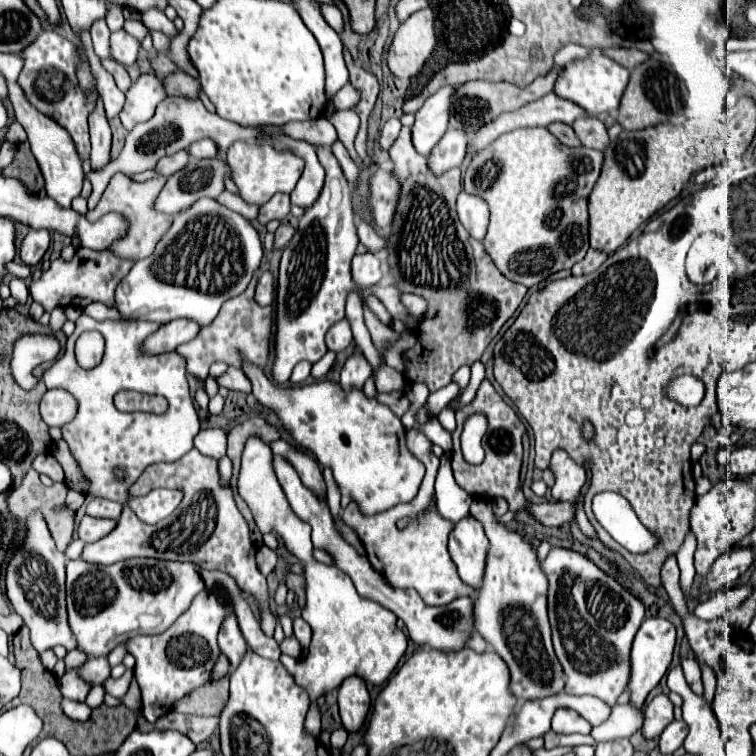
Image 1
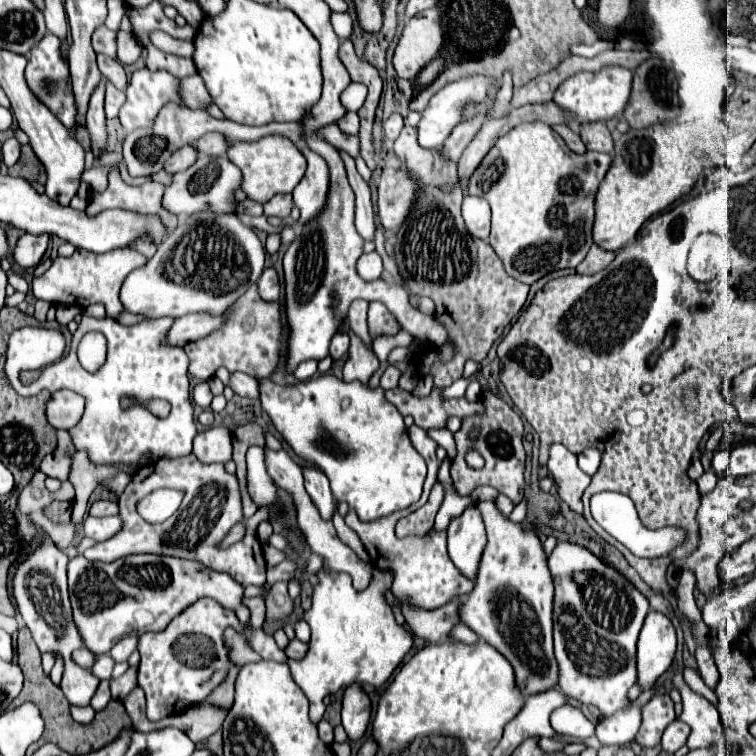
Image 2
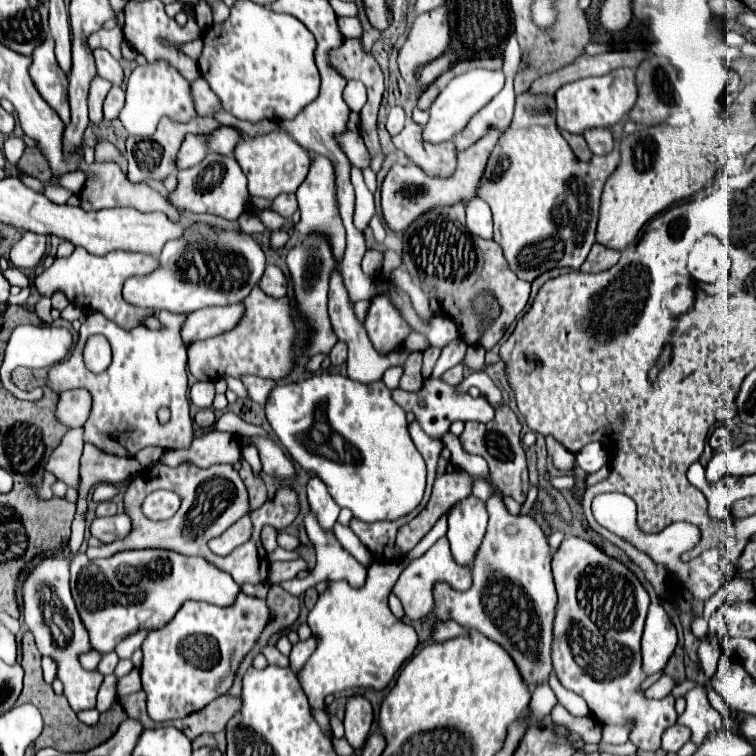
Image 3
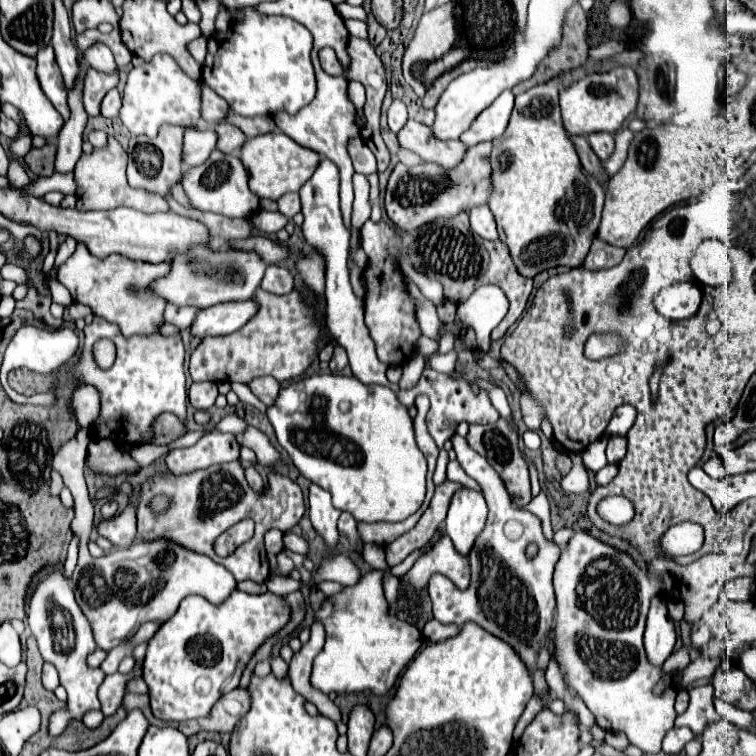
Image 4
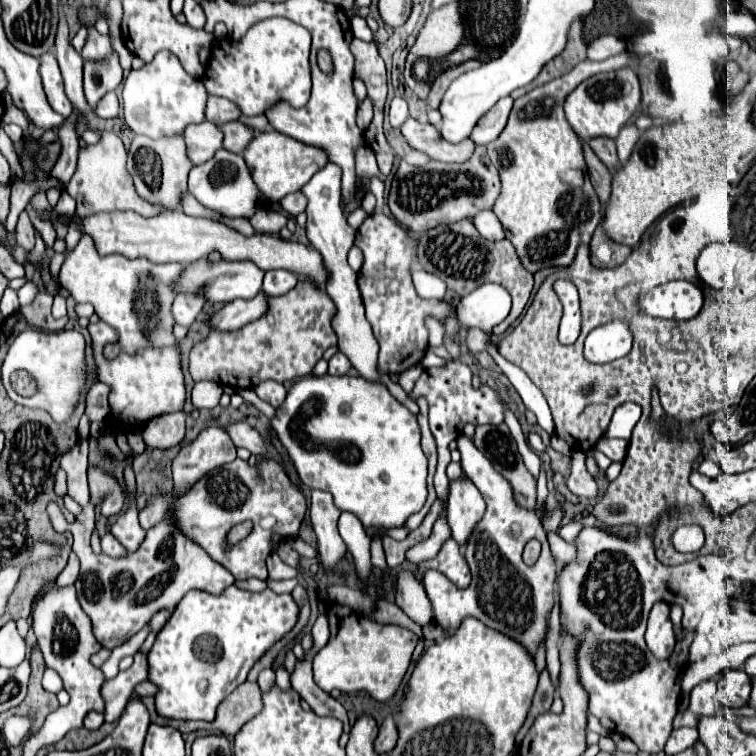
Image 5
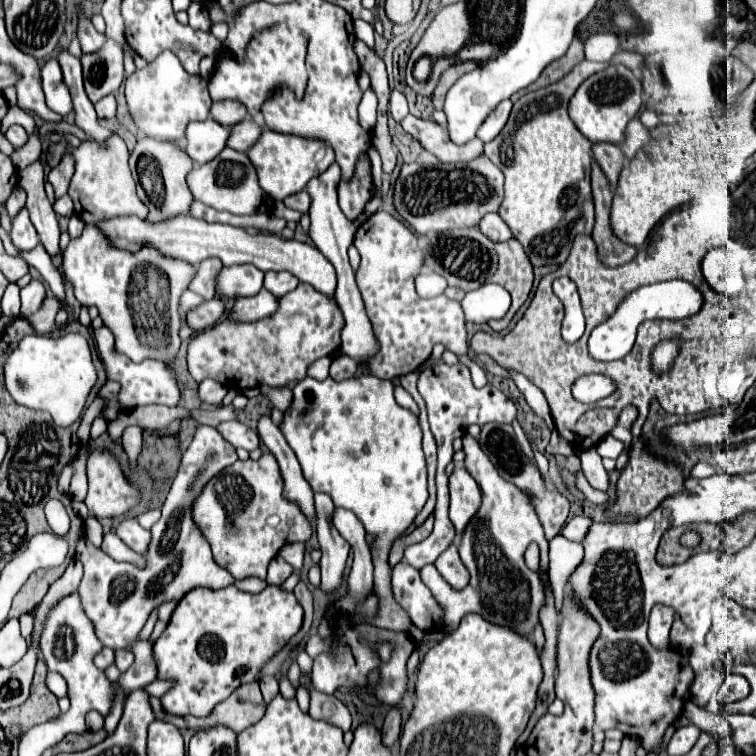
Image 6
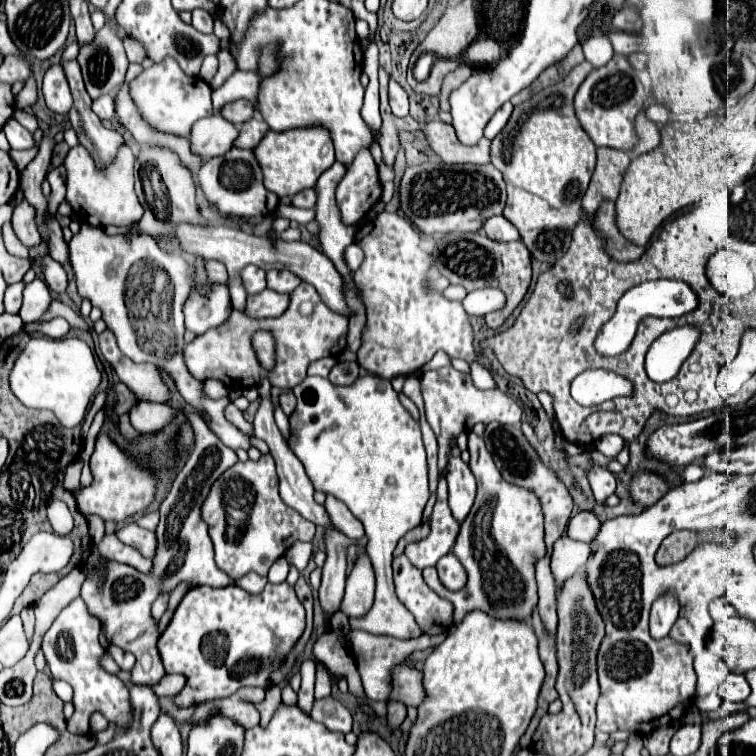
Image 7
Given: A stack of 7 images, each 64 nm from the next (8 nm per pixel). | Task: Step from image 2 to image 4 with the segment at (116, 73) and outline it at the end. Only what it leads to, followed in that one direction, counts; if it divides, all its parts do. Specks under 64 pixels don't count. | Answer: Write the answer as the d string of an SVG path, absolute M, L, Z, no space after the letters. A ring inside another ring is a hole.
M94 44L92 48L88 48L88 50L84 52L84 56L88 56L88 64L90 64L94 70L98 70L98 72L112 74L112 72L118 70L110 48L104 46L104 44Z

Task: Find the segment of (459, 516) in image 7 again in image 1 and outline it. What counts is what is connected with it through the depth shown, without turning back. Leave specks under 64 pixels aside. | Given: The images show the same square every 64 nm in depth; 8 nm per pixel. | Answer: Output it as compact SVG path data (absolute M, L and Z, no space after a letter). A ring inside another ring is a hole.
M474 518L460 520L452 530L448 548L462 582L478 590L482 586L488 554L488 538L482 524Z

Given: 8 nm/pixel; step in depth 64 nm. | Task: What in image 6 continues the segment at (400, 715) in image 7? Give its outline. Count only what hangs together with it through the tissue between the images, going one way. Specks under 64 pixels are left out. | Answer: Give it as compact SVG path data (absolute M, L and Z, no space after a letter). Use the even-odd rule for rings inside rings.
M392 708L388 714L386 714L386 720L384 720L384 726L382 726L382 744L386 748L392 748L396 742L398 742L398 736L400 736L400 710Z

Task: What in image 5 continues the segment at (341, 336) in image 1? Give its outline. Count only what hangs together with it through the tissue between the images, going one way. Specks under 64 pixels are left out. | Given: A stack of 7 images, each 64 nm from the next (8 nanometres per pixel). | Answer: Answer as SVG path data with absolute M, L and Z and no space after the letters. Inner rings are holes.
M336 352L330 360L330 368L328 368L328 374L332 376L344 376L348 370L350 370L350 360L342 354L342 352Z

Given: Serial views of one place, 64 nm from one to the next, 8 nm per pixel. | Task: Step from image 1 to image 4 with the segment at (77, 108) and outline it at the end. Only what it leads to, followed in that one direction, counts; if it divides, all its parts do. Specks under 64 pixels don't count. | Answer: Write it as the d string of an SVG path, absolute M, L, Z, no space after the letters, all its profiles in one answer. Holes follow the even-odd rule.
M44 46L36 54L36 62L38 62L36 76L38 76L42 92L52 102L52 106L62 114L62 118L68 120L70 110L68 110L68 102L66 102L66 86L64 86L64 80L60 76L60 68L54 60L52 46Z

